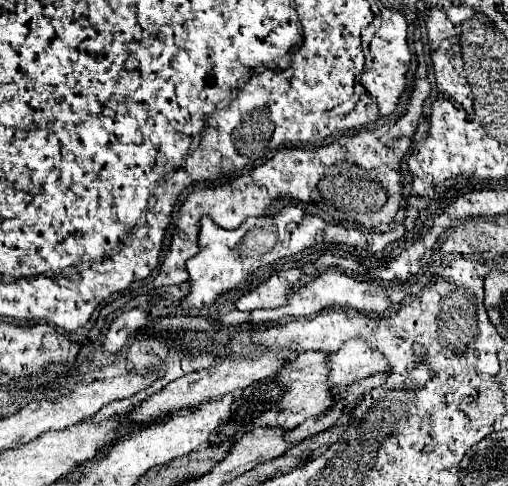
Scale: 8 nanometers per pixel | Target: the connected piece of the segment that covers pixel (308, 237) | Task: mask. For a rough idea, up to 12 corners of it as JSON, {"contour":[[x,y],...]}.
{"contour":[[284,205],[232,231],[200,219],[182,307],[210,307],[258,267],[334,243]]}

